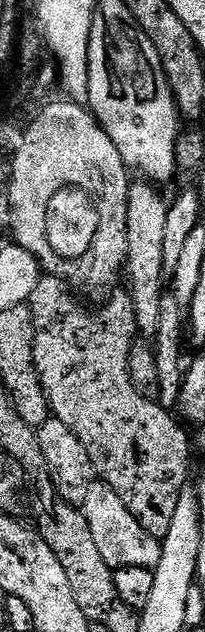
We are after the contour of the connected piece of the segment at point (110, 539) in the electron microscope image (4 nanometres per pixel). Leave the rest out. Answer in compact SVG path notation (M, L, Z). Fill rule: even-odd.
M94 482L91 490L87 493L87 502L83 505L83 511L87 518L87 526L91 526L91 534L95 537L95 547L99 549L99 554L103 554L103 562L111 569L118 568L147 568L154 569L161 557L161 541L155 539L123 506L123 498L115 494L108 484L104 482Z

